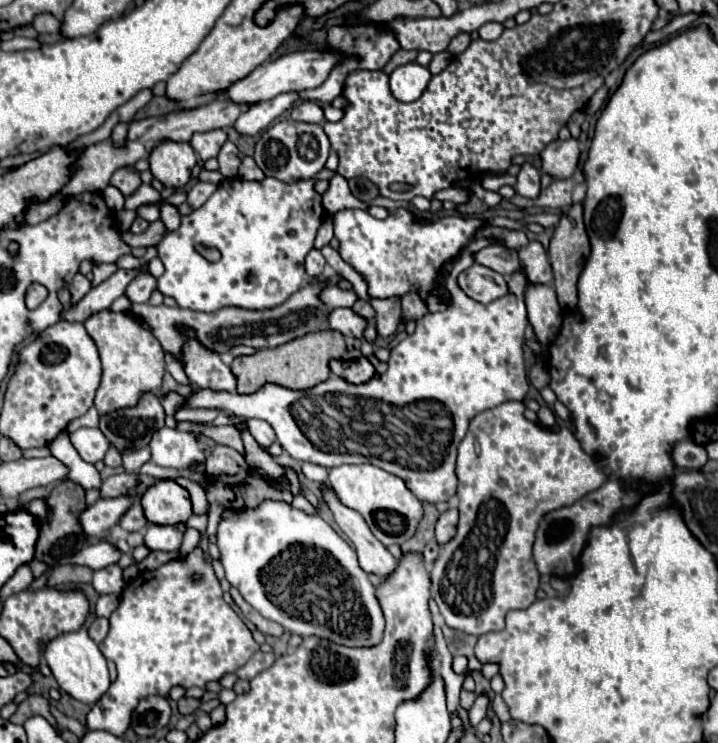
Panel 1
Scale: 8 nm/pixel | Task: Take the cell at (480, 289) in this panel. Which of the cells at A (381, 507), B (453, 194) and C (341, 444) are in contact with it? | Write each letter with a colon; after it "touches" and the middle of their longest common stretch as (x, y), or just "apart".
A: apart
B: apart
C: touches (469, 296)

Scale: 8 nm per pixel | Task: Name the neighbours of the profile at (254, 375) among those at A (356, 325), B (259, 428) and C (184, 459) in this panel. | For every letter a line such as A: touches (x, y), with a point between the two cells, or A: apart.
A: touches (341, 333)
B: apart
C: apart

